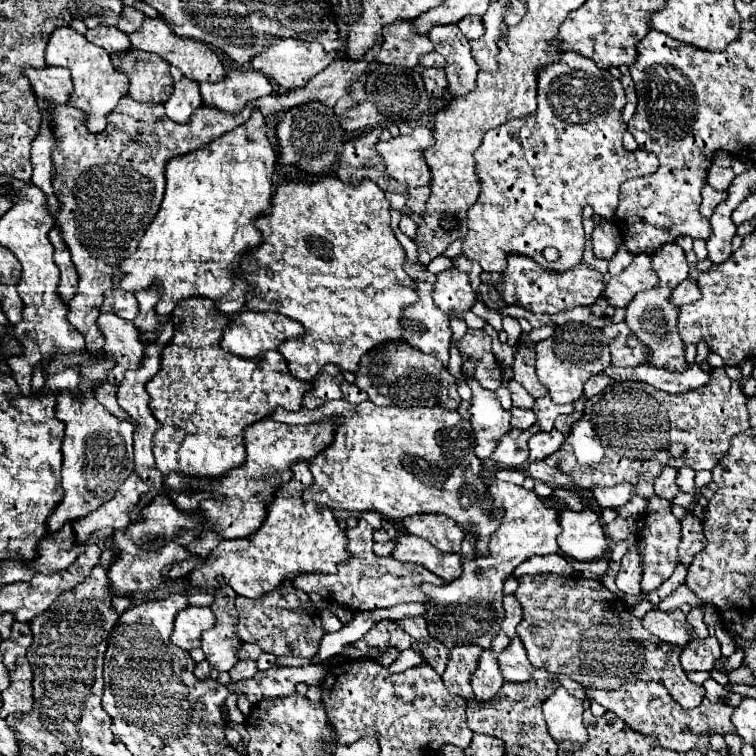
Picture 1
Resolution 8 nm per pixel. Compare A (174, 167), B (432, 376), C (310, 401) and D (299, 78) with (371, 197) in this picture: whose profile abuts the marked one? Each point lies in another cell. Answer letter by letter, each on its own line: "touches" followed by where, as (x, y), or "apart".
A: touches (249, 249)
B: touches (372, 348)
C: touches (324, 367)
D: apart

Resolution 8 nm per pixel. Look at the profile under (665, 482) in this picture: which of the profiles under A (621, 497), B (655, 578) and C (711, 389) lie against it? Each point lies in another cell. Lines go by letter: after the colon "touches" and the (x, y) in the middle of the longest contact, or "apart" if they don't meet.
A: apart
B: touches (662, 498)
C: touches (659, 474)

